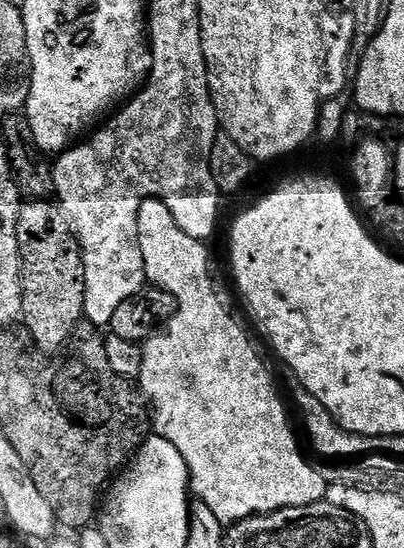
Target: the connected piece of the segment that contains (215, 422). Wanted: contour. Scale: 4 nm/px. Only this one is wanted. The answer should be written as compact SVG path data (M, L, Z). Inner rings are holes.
M145 199L139 205L137 240L143 253L146 280L152 286L171 293L177 302L177 314L172 320L171 326L165 329L170 329L170 331L162 330L160 333L154 333L144 340L141 353L142 367L145 368L145 371L140 371L137 385L140 394L150 403L150 406L155 406L156 411L154 409L153 413L154 434L170 441L171 445L175 445L179 449L179 453L183 453L183 459L187 461L189 467L191 487L198 500L207 505L211 509L211 513L214 513L215 517L218 517L223 525L232 525L239 520L249 519L253 515L266 515L268 511L278 511L284 507L302 507L303 505L322 502L329 484L328 478L325 479L303 457L297 439L291 429L285 405L277 391L270 371L265 368L265 363L261 360L260 353L253 348L253 343L249 340L248 333L233 320L232 313L225 308L224 301L217 296L217 291L213 288L213 279L209 276L209 251L205 248L208 246L202 240L191 237L187 233L183 233L183 229L179 229L177 219L171 217L171 209L167 209L167 205L162 199Z

